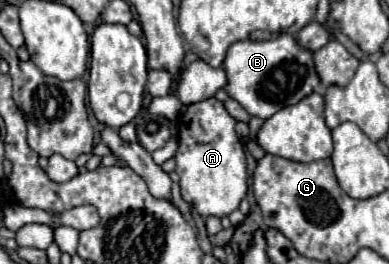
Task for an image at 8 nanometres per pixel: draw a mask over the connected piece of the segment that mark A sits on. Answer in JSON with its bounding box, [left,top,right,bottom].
[176,99,248,217]

